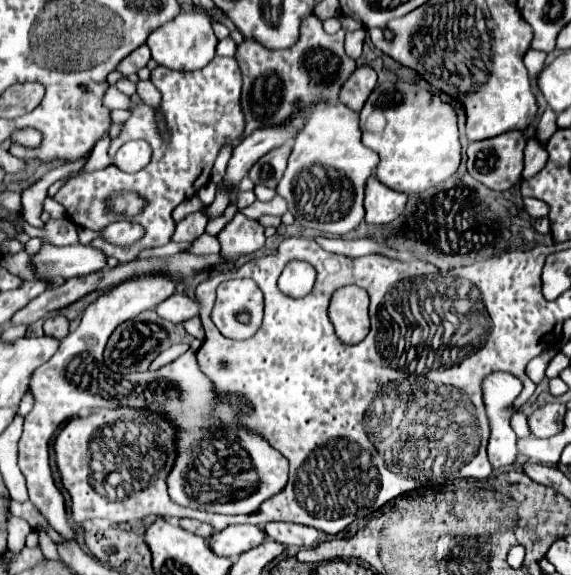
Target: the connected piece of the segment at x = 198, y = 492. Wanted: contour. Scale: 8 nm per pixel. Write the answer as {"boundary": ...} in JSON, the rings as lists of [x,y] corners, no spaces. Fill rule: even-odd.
{"boundary":[[[138,275],[114,285],[86,307],[80,325],[62,339],[56,355],[32,375],[30,389],[34,391],[36,403],[24,417],[20,471],[26,477],[30,501],[46,517],[48,525],[64,539],[74,539],[76,533],[66,517],[64,495],[54,483],[48,443],[56,429],[70,417],[78,415],[80,409],[134,407],[164,415],[176,429],[176,461],[168,473],[166,485],[172,501],[182,507],[226,515],[250,515],[262,501],[280,493],[288,481],[288,461],[284,461],[284,457],[270,447],[260,433],[248,431],[242,423],[242,417],[252,413],[252,405],[244,401],[244,395],[216,393],[212,381],[208,381],[200,371],[192,349],[162,369],[146,373],[116,375],[102,363],[102,353],[112,331],[120,323],[170,297],[176,291],[176,285],[178,281],[170,275]]]}

